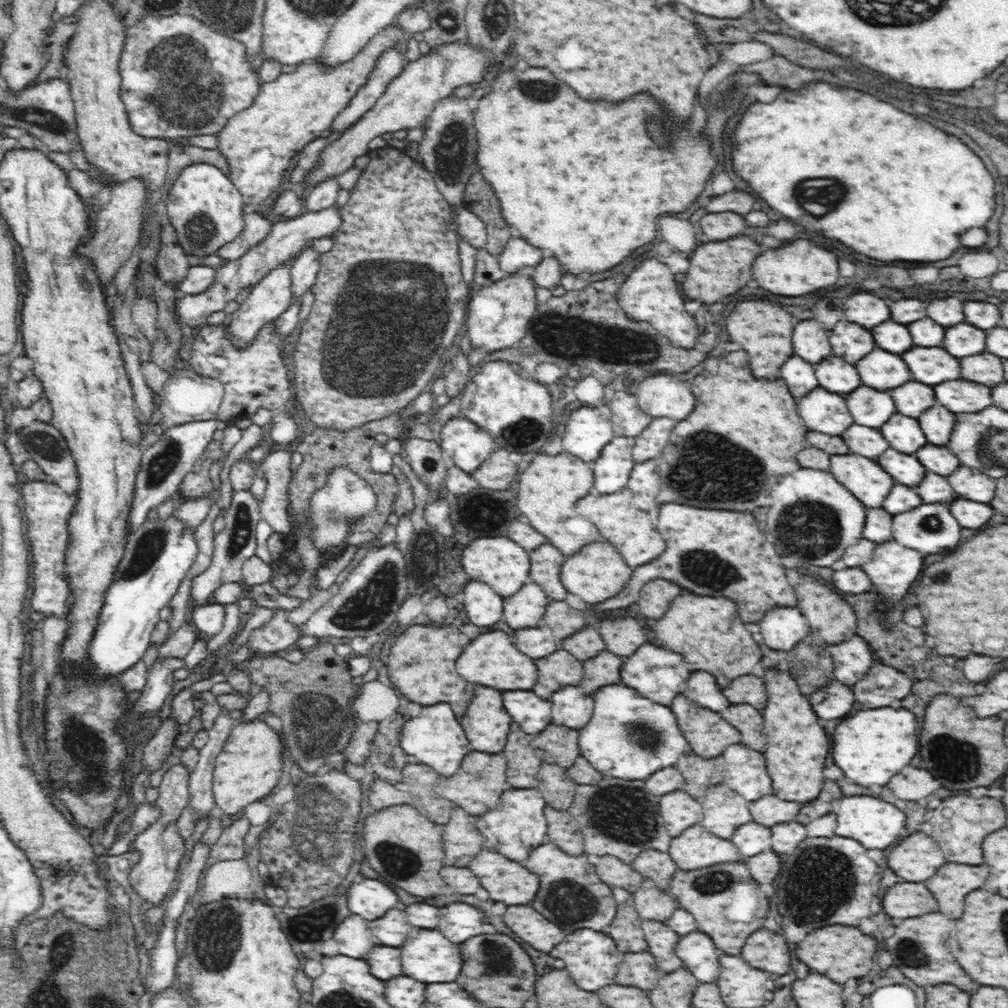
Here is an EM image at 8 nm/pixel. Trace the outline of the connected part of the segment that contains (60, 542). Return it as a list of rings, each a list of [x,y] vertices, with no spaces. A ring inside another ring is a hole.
[[[29,481],[22,484],[23,516],[28,541],[32,546],[32,580],[34,590],[30,606],[34,612],[49,616],[65,617],[69,612],[72,583],[69,582],[68,548],[72,544],[69,522],[77,508],[76,497],[68,495],[60,486],[46,481]]]

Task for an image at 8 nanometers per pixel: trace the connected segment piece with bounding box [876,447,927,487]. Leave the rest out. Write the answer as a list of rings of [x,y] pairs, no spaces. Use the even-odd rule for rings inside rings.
[[[890,447],[881,457],[876,459],[877,464],[895,483],[916,487],[926,476],[927,470],[914,455],[903,454]]]

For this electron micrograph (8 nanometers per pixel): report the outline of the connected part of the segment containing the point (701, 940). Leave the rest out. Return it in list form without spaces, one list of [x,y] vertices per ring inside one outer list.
[[[694,930],[679,938],[675,953],[699,980],[700,984],[716,982],[720,976],[719,950],[706,933]]]

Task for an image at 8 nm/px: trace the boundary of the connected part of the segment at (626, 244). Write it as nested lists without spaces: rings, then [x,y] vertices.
[[[537,67],[528,68],[524,72],[520,70],[502,70],[494,84],[490,82],[490,88],[487,93],[479,100],[478,106],[474,111],[474,128],[477,142],[477,153],[475,160],[477,166],[484,176],[484,180],[492,186],[496,198],[500,200],[502,206],[502,216],[508,226],[516,228],[520,232],[523,240],[534,246],[536,249],[543,250],[549,257],[553,257],[564,266],[564,270],[568,274],[598,274],[598,272],[606,272],[612,266],[616,266],[628,252],[634,252],[636,248],[650,244],[654,240],[654,218],[666,212],[682,212],[688,204],[692,204],[698,194],[704,190],[706,180],[712,174],[712,168],[716,168],[716,160],[712,158],[710,150],[710,142],[702,140],[702,138],[692,138],[688,126],[686,128],[678,128],[674,136],[674,140],[670,142],[672,148],[662,150],[656,144],[652,144],[652,140],[646,134],[646,118],[652,114],[662,114],[658,104],[646,96],[632,96],[630,100],[622,102],[622,104],[604,104],[604,102],[586,102],[582,98],[578,98],[578,94],[574,94],[572,88],[568,88],[564,82],[560,82],[558,78],[554,78],[550,72],[542,74],[542,70]]]

